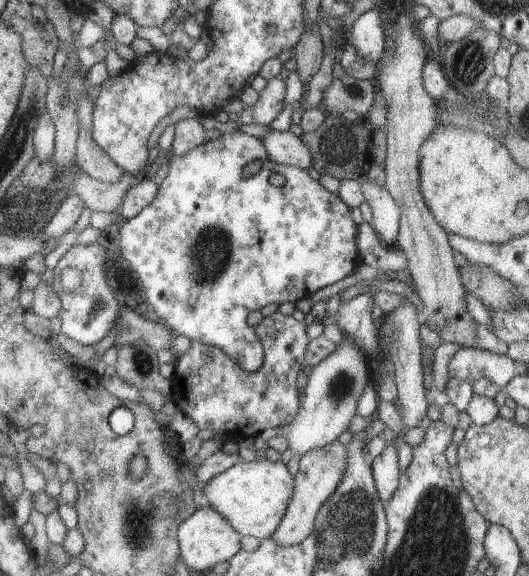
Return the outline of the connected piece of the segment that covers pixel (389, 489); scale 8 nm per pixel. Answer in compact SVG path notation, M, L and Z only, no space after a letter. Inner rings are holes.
M394 433L392 445L384 448L382 453L375 457L371 462L375 484L384 505L392 499L399 484L401 471L398 463L399 455L395 450L395 441L402 441L402 437L403 434L400 436Z

